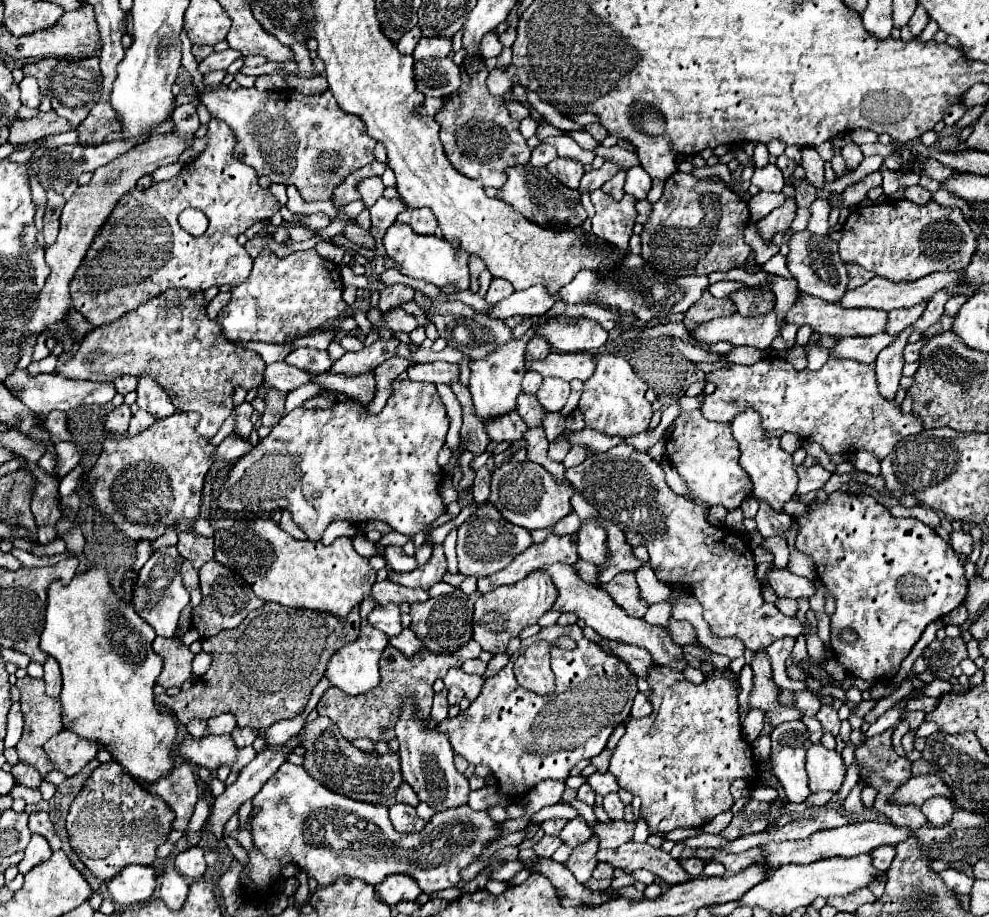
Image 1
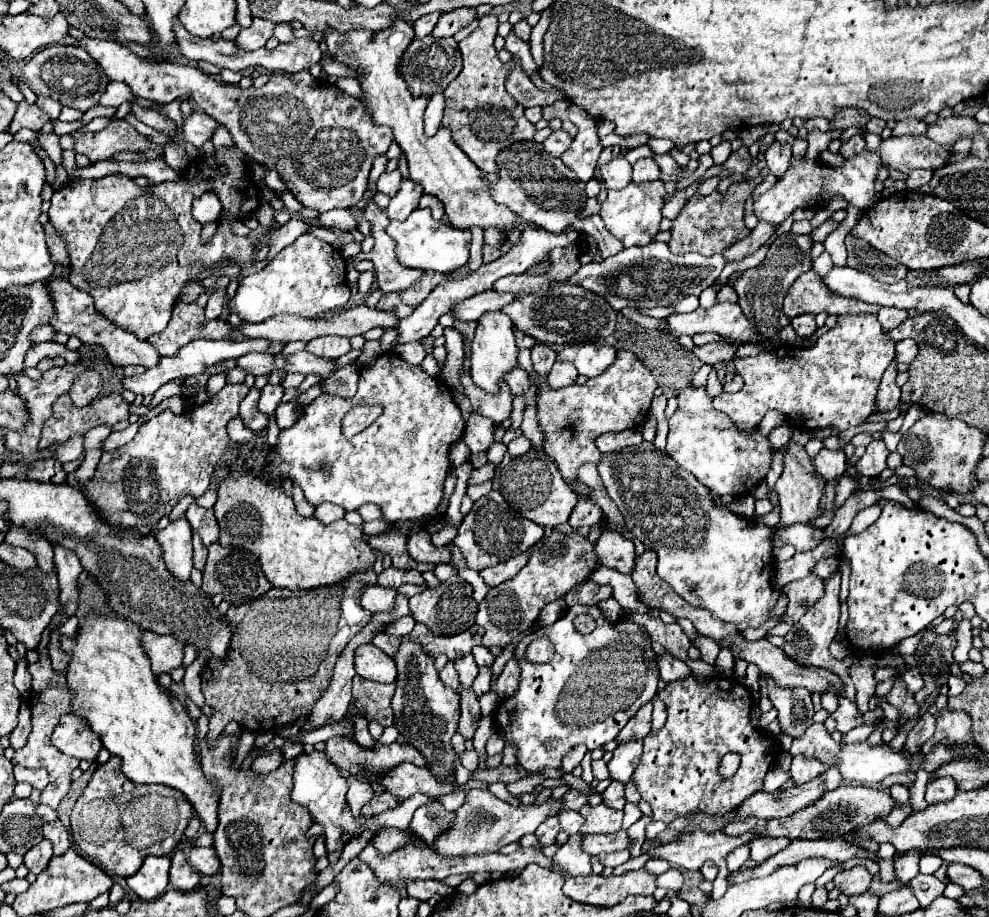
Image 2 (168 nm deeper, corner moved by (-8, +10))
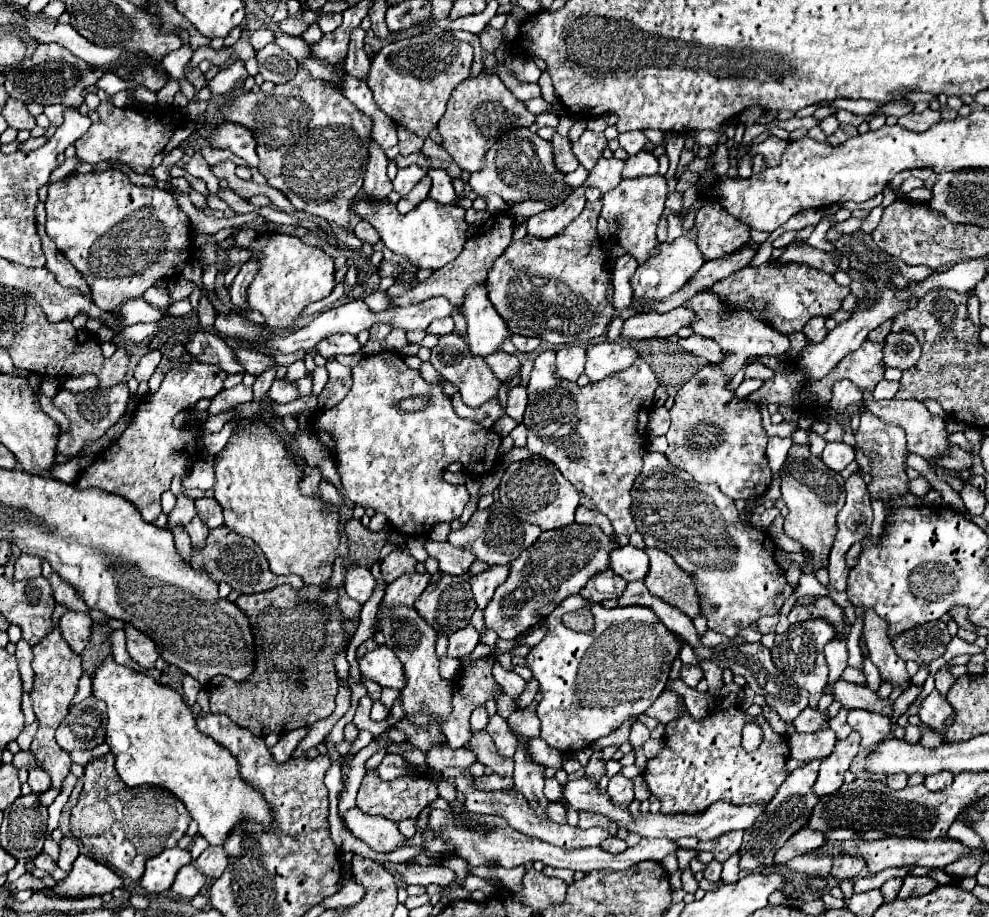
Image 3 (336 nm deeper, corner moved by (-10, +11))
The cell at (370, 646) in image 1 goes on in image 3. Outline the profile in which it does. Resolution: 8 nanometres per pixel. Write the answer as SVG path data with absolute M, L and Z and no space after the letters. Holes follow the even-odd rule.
M386 646L374 648L364 658L360 658L358 664L360 664L360 672L366 678L378 682L380 686L388 686L388 688L400 690L406 684L406 674L404 674L402 662Z

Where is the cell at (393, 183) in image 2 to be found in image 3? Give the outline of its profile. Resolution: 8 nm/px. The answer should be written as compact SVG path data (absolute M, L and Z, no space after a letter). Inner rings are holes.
M412 164L408 168L402 168L402 170L398 170L398 174L396 174L394 182L392 182L394 190L400 196L406 196L422 180L422 176L426 176L426 168L420 168L416 164Z

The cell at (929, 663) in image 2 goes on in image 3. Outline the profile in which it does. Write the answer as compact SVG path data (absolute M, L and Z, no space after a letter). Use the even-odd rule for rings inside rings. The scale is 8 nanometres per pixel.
M936 620L914 626L898 634L894 638L894 648L904 662L914 660L920 666L928 666L934 658L946 652L948 642L950 642L950 634L946 624L942 620Z

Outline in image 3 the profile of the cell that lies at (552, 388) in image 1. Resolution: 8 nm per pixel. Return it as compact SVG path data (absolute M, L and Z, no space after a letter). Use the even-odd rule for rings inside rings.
M568 346L556 352L558 374L566 380L578 380L586 364L586 346Z

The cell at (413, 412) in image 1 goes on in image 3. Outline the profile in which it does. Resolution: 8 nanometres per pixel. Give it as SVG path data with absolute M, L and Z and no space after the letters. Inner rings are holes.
M382 352L360 360L352 368L352 388L348 396L338 406L322 412L314 420L314 426L318 442L336 456L336 470L350 502L382 512L392 528L406 536L428 536L434 524L452 522L458 518L470 500L470 494L464 486L446 484L440 478L442 472L450 462L460 461L464 470L470 471L468 473L484 476L496 464L498 448L502 444L502 438L494 430L460 418L454 412L450 398L442 392L442 384L426 382L418 370L408 368L404 360L394 352ZM420 394L428 396L428 408L418 412L404 412L398 408L400 400Z

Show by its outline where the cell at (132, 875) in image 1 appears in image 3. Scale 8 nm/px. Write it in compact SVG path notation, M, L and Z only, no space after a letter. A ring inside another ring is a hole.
M182 848L164 850L162 854L158 854L146 862L146 870L144 870L140 884L142 884L142 888L146 888L146 892L160 894L172 886L176 872L190 862L192 862L192 858L190 858L188 850L182 850Z

